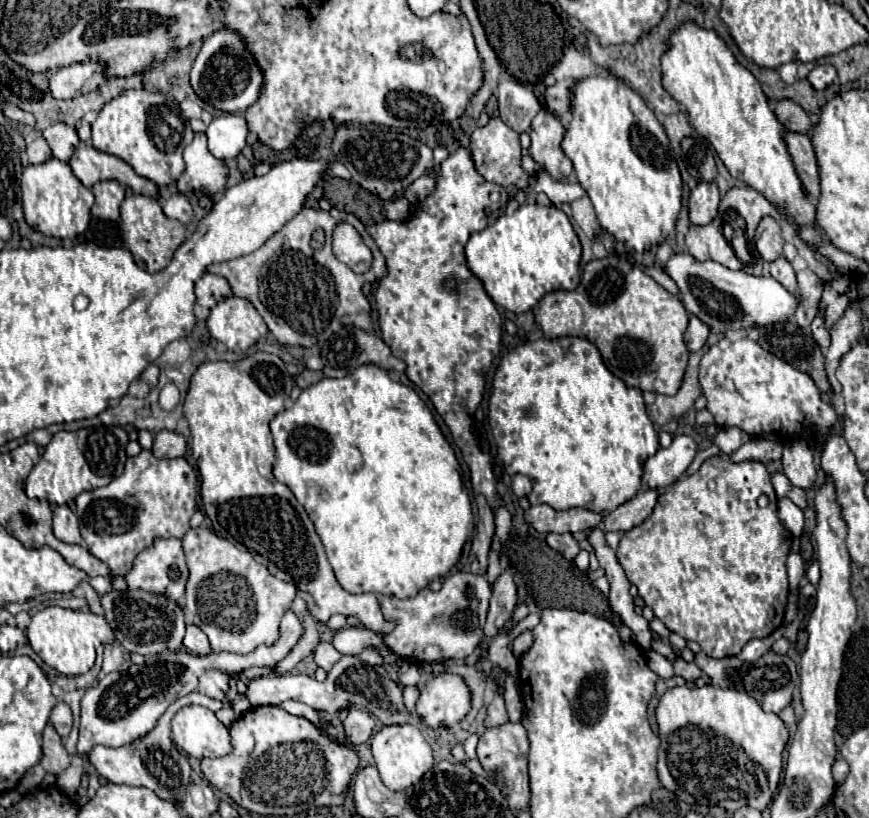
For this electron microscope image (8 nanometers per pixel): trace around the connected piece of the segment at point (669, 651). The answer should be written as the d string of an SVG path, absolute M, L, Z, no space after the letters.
M657 638L657 640L653 640L651 648L653 648L655 652L663 654L663 656L665 656L665 658L669 658L669 660L677 660L677 658L679 658L679 656L677 656L677 652L673 650L673 646L671 646L667 640L661 640L661 638Z

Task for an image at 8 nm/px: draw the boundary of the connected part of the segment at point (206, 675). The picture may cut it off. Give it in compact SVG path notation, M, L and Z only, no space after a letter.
M207 670L199 676L199 692L209 698L223 700L227 688L229 688L229 676L225 672Z

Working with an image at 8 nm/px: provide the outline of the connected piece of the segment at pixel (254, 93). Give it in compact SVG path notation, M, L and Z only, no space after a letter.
M229 28L215 30L203 40L191 68L191 86L197 96L223 112L245 112L259 98L263 82L263 72L257 66L257 60L253 60L253 52L247 48L247 42Z

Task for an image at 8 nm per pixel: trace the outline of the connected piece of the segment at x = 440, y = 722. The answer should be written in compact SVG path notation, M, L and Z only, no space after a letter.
M443 672L421 690L415 712L429 728L453 726L471 708L471 690L457 674Z

